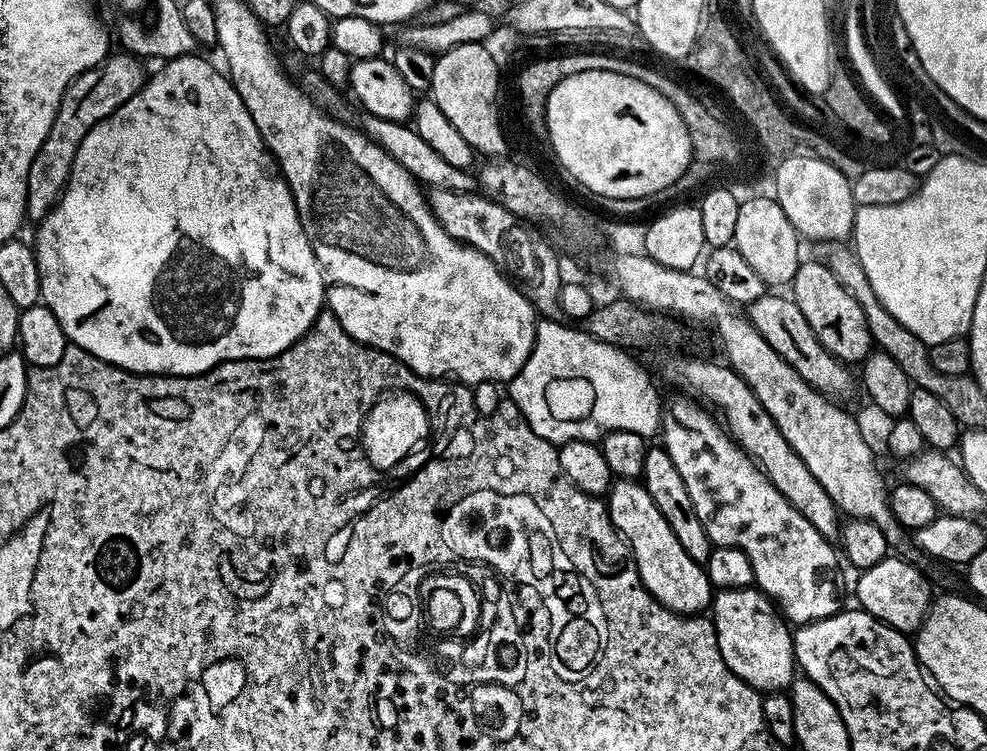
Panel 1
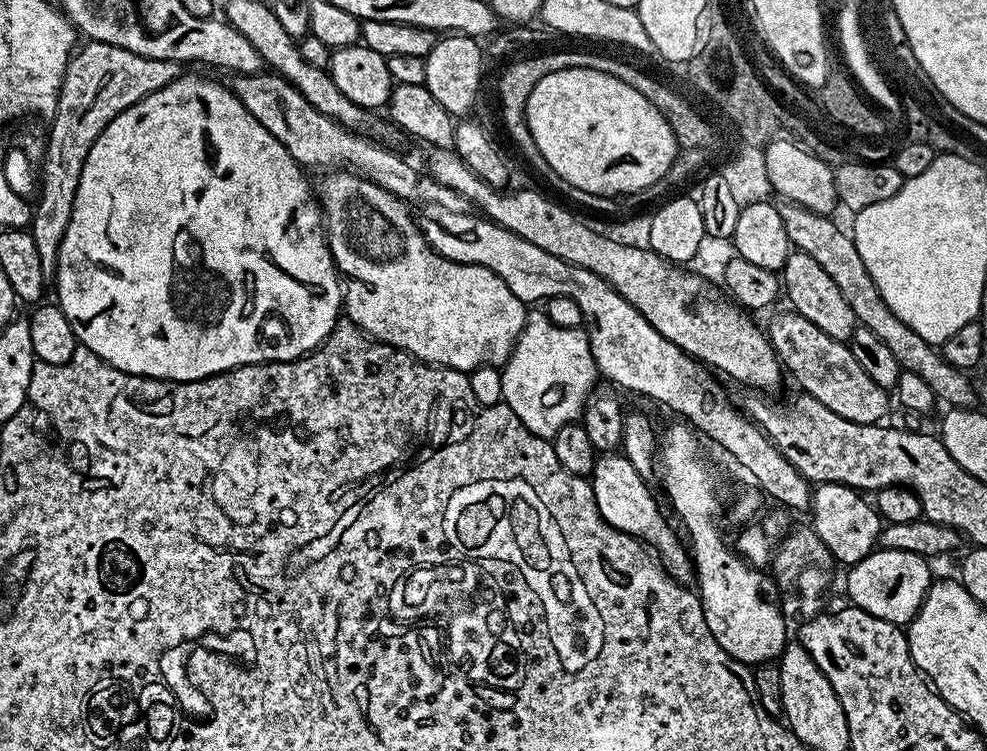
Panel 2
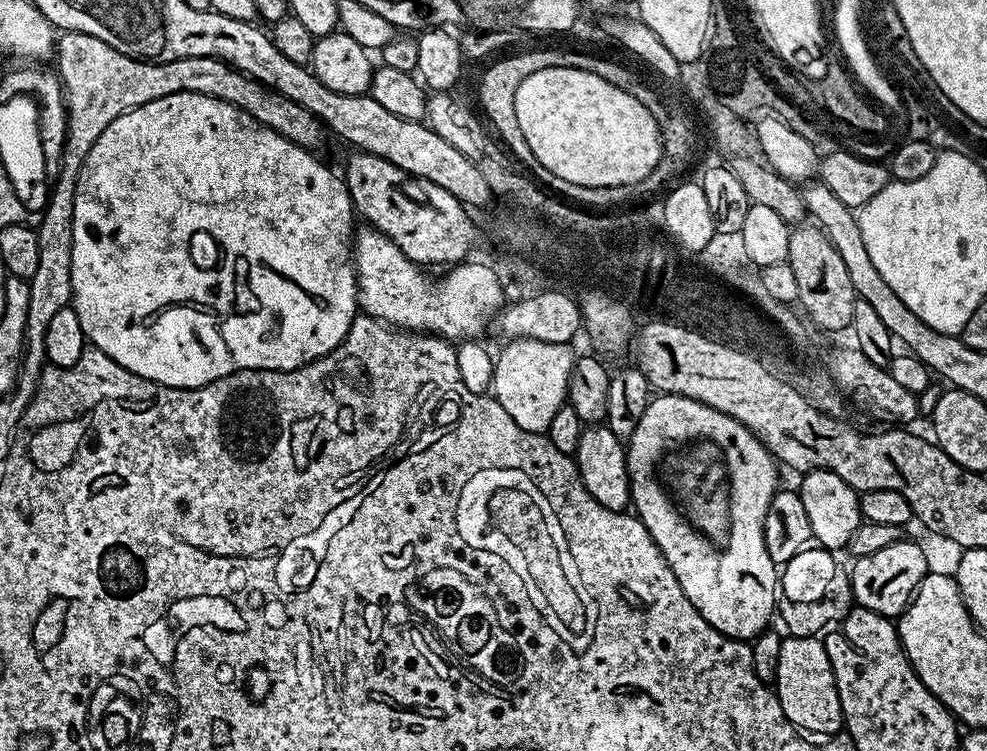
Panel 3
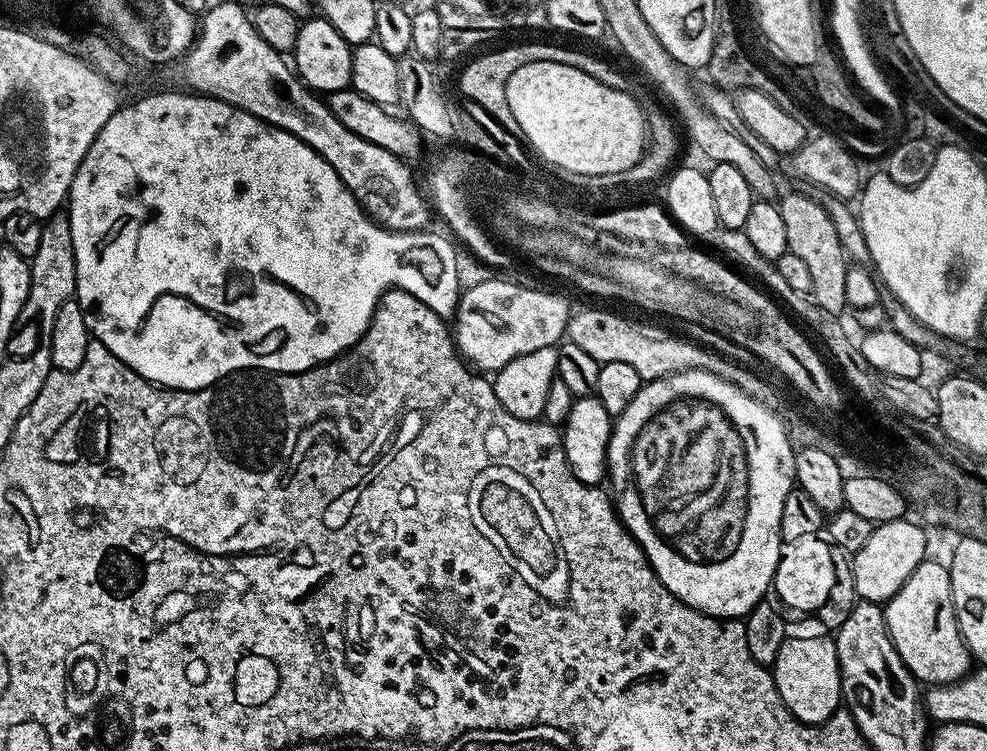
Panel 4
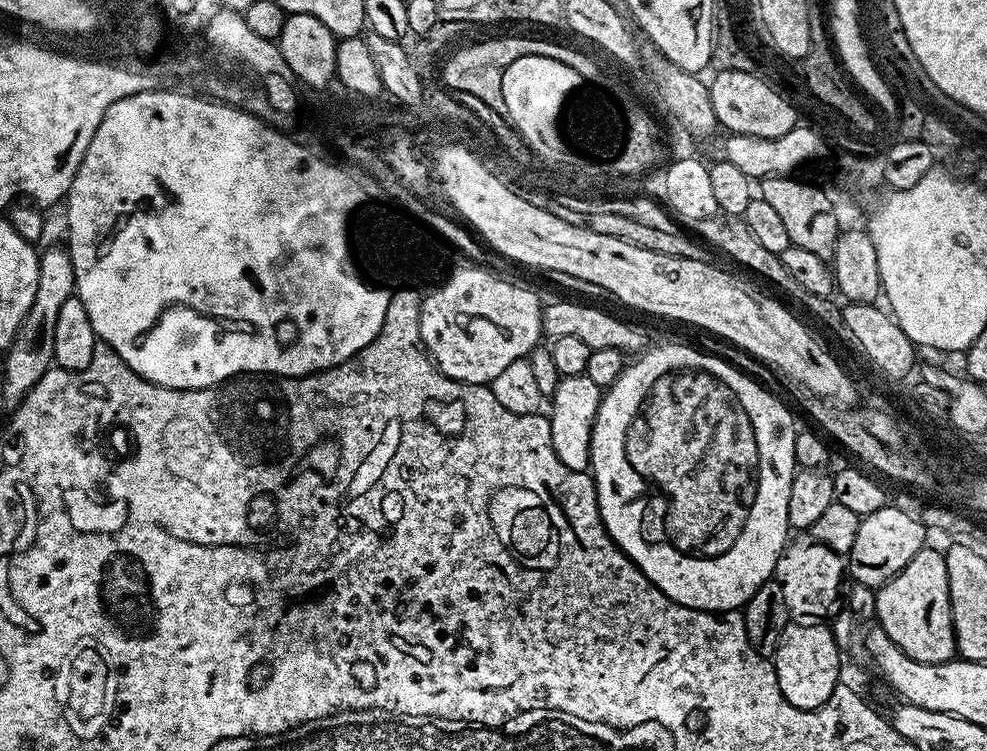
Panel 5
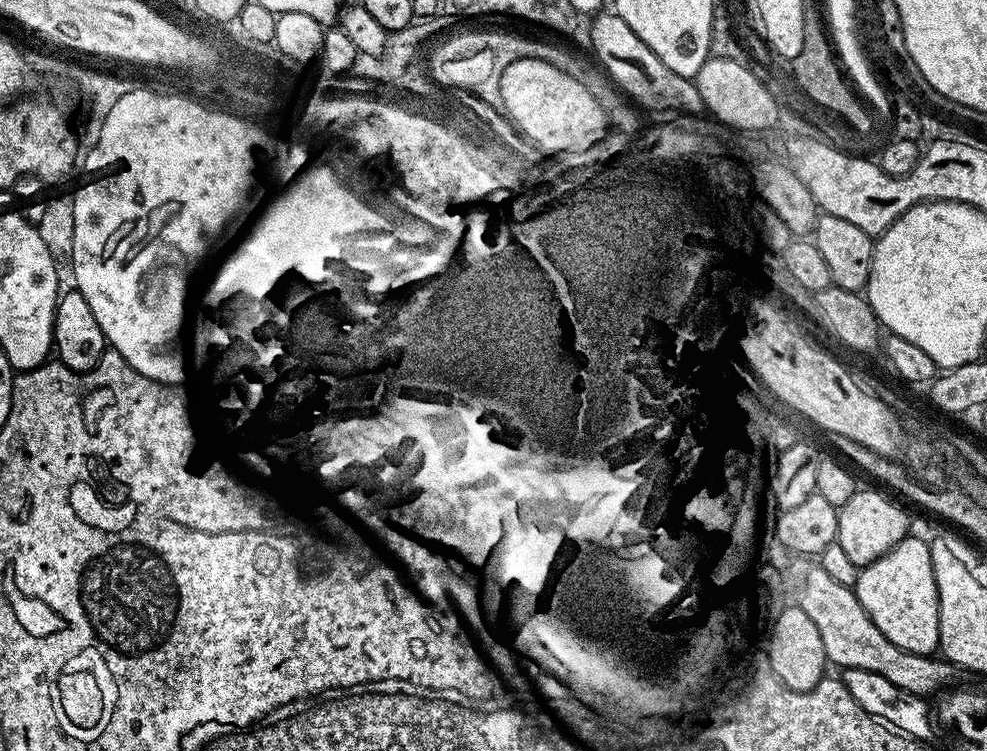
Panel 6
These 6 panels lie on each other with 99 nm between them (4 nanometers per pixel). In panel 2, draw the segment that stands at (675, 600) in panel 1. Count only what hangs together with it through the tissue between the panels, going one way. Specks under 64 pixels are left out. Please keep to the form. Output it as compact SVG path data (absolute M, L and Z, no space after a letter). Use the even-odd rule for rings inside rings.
M603 453L599 455L593 466L590 475L592 493L594 502L598 506L598 514L602 517L611 528L616 528L620 532L630 534L635 539L643 542L653 553L658 554L658 559L667 575L679 582L688 582L693 579L694 565L687 547L680 545L680 540L676 537L677 529L668 525L666 517L660 513L660 508L656 505L656 500L652 497L649 481L643 480L640 474L636 472L631 462L621 453Z

